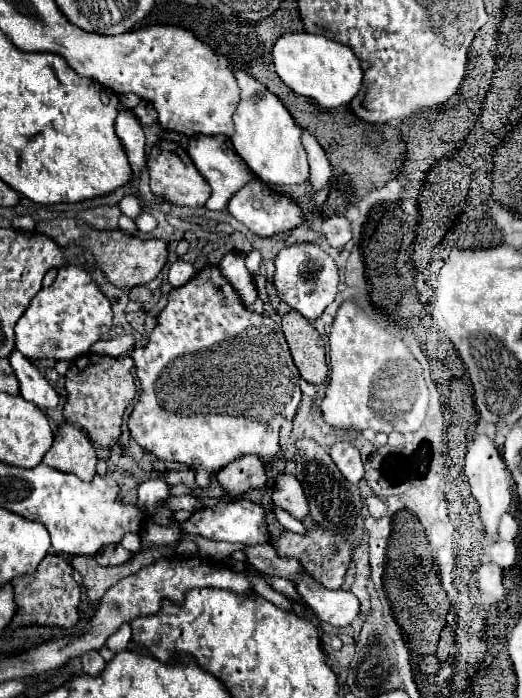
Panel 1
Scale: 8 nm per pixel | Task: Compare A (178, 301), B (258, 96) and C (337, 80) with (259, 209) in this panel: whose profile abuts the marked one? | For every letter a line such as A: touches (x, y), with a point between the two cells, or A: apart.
A: apart
B: touches (260, 180)
C: apart

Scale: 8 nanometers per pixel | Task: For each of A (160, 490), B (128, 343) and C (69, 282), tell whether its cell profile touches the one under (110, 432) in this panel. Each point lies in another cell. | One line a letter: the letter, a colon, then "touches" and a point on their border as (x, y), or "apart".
A: apart
B: touches (105, 355)
C: touches (79, 356)

